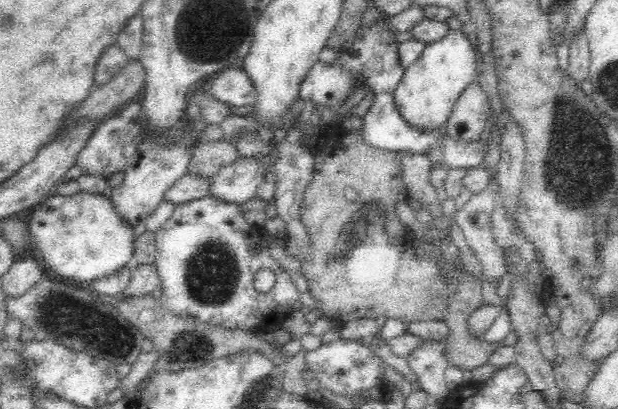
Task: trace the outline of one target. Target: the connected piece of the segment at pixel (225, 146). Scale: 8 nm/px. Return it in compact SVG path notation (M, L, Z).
M222 138L219 140L205 140L193 150L188 166L188 173L217 175L223 167L237 160L238 150L233 141Z

